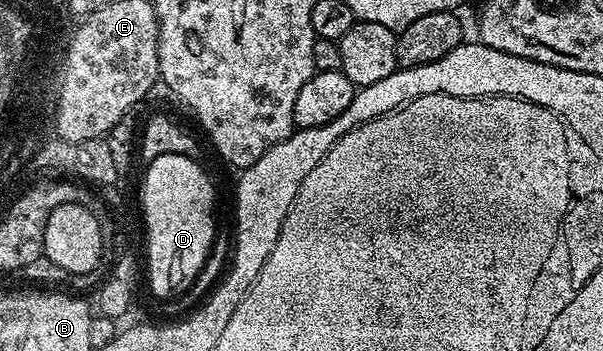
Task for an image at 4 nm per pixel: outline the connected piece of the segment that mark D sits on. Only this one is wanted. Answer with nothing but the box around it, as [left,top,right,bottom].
[138,155,218,297]

